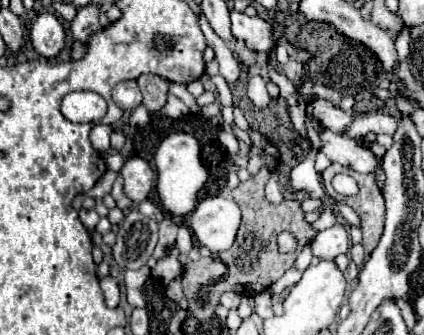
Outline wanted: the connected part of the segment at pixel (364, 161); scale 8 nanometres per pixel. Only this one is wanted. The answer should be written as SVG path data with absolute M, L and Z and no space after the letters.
M328 129L322 131L320 151L326 153L334 163L350 167L358 173L372 173L380 191L384 191L384 171L380 169L380 161L370 149L356 145L348 135L338 135Z

